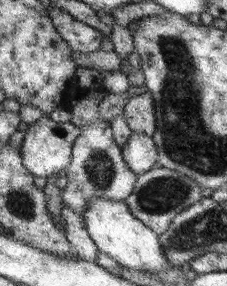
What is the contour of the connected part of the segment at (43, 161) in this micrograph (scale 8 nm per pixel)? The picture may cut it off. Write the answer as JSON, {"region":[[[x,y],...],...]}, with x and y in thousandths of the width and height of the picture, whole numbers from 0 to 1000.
{"region":[[[194,406],[137,434],[93,500],[101,573],[159,619],[220,619],[313,573],[330,493],[357,451],[313,427],[264,430]]]}

